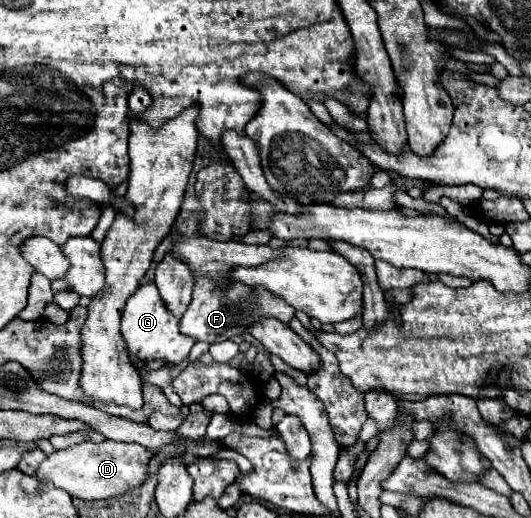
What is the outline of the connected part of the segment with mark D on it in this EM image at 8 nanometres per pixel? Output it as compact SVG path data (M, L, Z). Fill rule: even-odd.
M115 440L95 442L81 442L79 446L71 446L65 450L55 450L49 454L35 472L35 480L39 486L51 482L55 488L63 488L71 498L79 500L99 500L123 494L143 480L143 472L147 472L147 460L151 458L153 450L147 450L139 444L125 444Z

